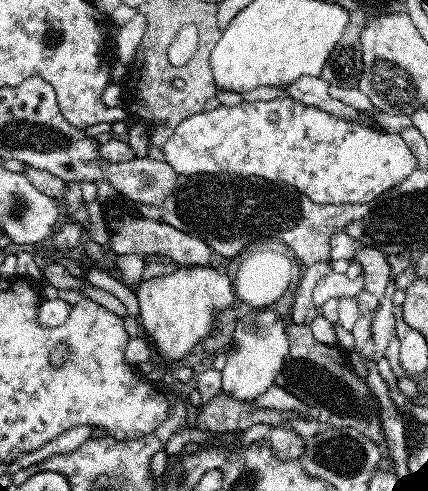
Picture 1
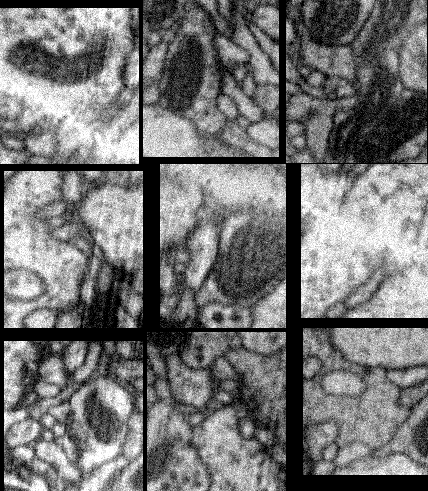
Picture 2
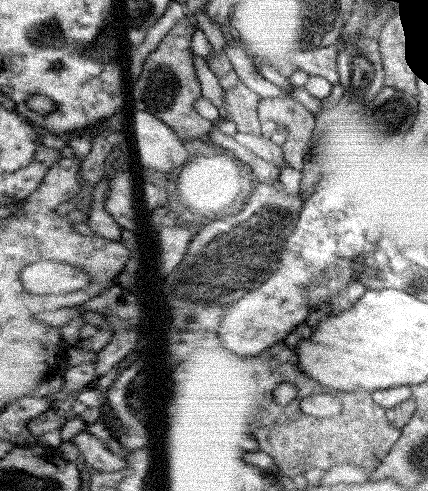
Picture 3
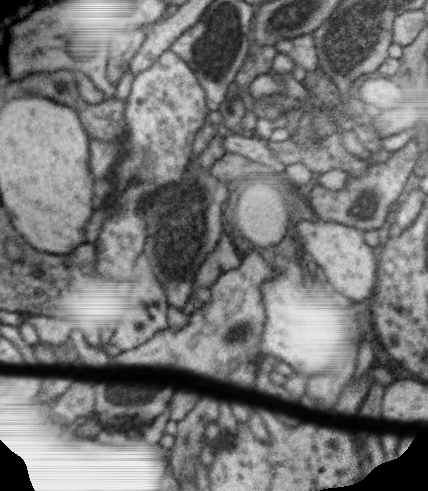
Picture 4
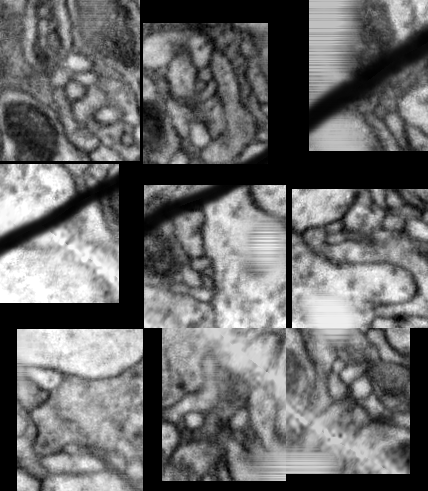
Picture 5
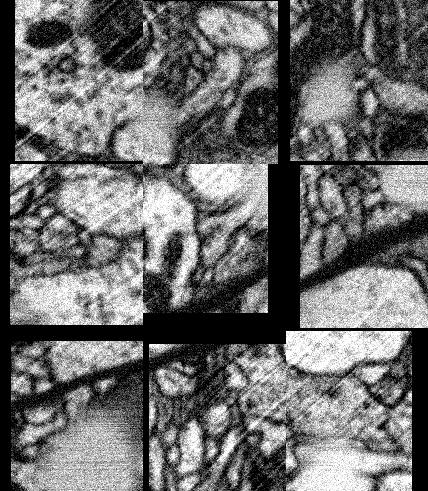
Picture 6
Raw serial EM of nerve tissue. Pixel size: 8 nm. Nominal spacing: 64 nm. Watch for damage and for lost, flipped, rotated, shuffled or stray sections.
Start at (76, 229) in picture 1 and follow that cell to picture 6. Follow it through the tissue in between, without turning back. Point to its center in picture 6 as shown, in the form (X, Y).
(170, 385)

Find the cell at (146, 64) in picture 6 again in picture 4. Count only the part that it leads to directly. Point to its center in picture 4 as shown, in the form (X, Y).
(407, 213)

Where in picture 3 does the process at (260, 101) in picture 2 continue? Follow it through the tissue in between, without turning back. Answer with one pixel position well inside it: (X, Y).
(243, 100)

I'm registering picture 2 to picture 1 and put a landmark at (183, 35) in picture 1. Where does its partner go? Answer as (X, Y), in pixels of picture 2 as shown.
(351, 393)

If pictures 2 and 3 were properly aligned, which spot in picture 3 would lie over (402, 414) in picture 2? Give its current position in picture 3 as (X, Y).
(387, 435)

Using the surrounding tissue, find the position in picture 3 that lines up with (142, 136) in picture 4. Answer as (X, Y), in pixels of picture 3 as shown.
(339, 243)

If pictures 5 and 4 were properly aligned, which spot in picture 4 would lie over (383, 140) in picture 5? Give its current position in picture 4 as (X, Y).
(351, 381)

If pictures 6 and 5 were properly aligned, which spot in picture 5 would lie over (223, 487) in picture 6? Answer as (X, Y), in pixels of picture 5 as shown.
(230, 468)

